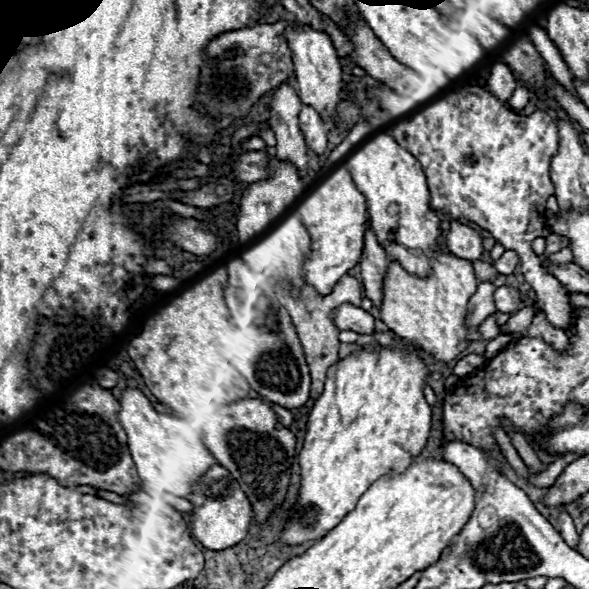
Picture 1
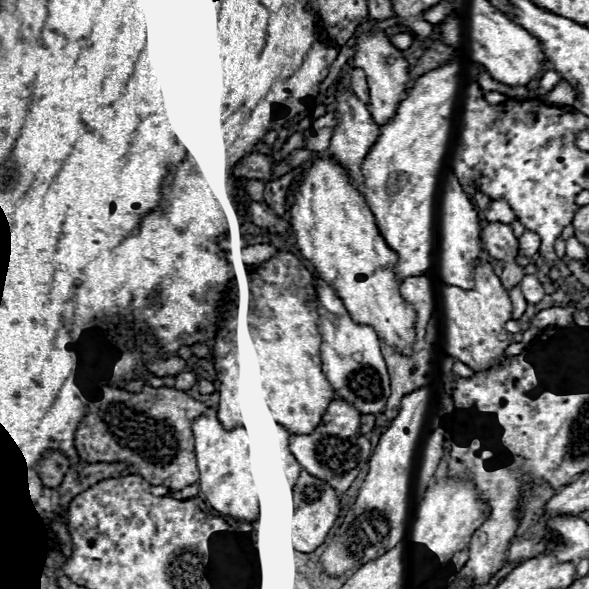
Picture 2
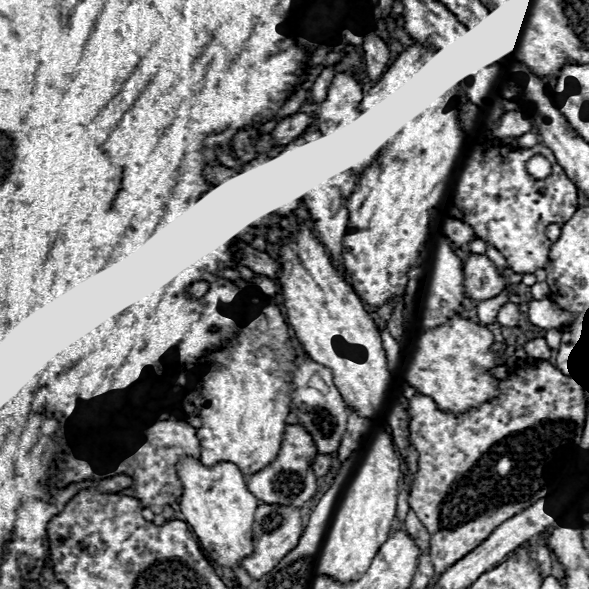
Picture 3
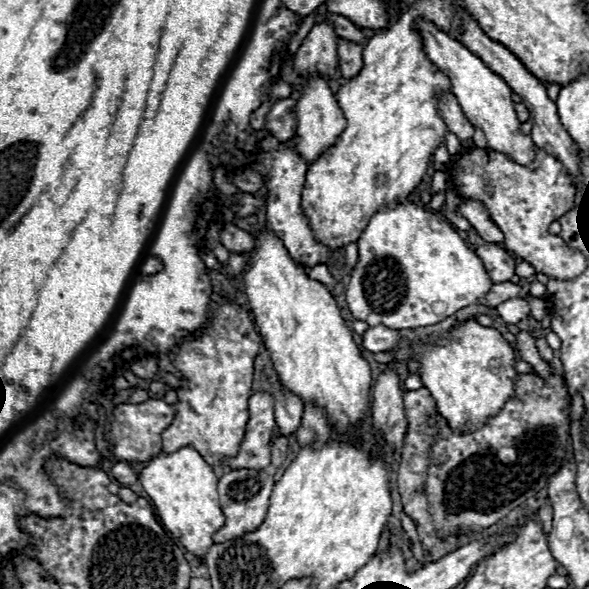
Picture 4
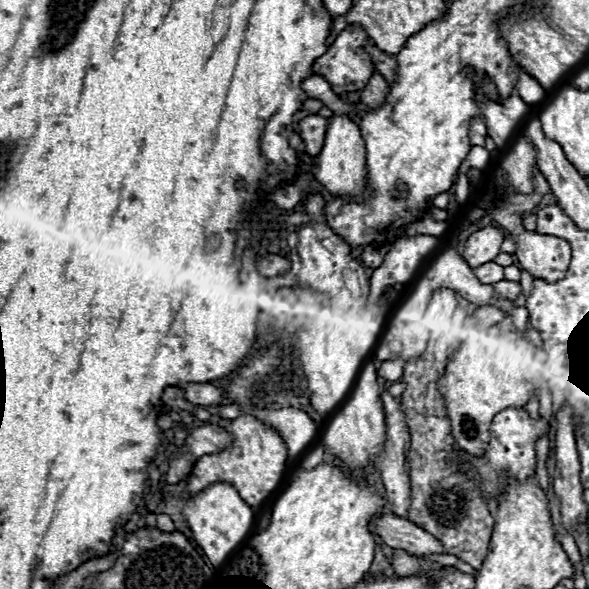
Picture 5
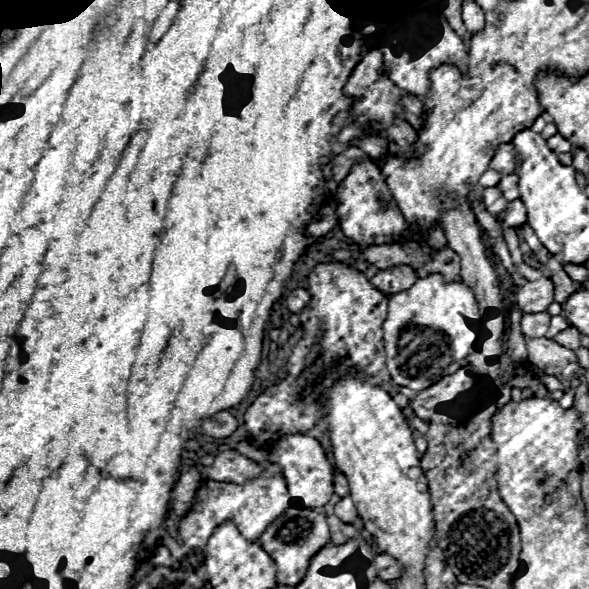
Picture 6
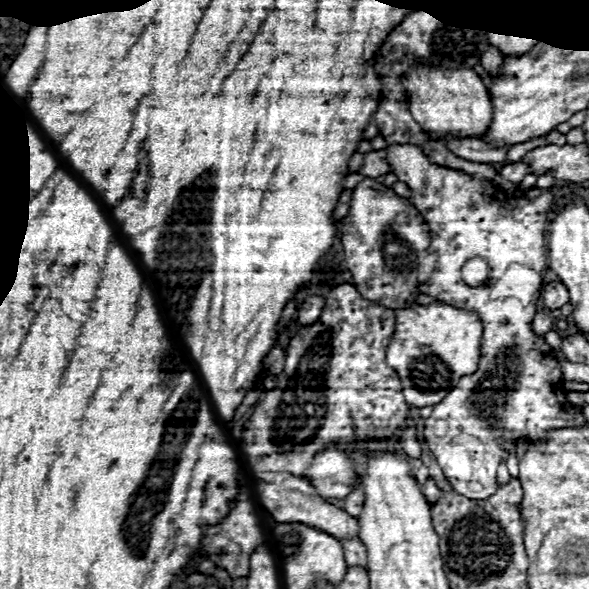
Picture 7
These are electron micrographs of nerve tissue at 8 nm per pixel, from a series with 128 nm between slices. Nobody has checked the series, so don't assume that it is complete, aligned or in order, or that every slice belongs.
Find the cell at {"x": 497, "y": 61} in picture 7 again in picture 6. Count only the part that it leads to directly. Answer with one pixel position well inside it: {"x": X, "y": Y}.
{"x": 474, "y": 17}

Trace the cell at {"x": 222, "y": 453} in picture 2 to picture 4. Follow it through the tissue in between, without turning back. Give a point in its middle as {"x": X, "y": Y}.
{"x": 183, "y": 486}

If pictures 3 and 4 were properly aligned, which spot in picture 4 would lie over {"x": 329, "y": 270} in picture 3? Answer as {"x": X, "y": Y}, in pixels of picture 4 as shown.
{"x": 280, "y": 236}

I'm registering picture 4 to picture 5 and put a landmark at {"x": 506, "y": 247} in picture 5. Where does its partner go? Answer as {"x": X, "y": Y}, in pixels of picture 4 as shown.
{"x": 526, "y": 261}

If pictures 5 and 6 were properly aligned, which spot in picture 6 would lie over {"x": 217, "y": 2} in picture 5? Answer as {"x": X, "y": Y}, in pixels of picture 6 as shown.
{"x": 240, "y": 41}

